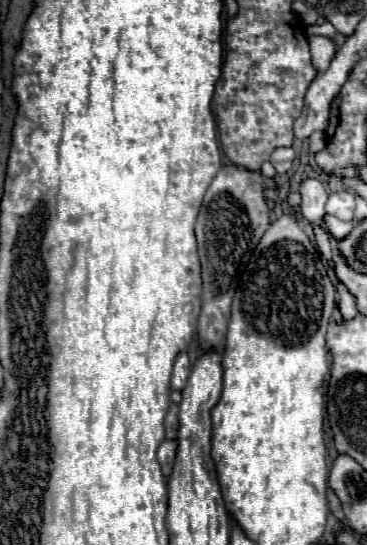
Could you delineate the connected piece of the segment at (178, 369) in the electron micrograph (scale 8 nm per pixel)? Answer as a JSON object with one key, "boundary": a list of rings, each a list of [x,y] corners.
{"boundary":[[[179,353],[179,357],[175,359],[175,365],[173,365],[173,377],[171,377],[171,387],[173,389],[183,389],[187,379],[189,379],[189,373],[191,373],[191,363],[189,363],[189,357],[187,353]]]}

